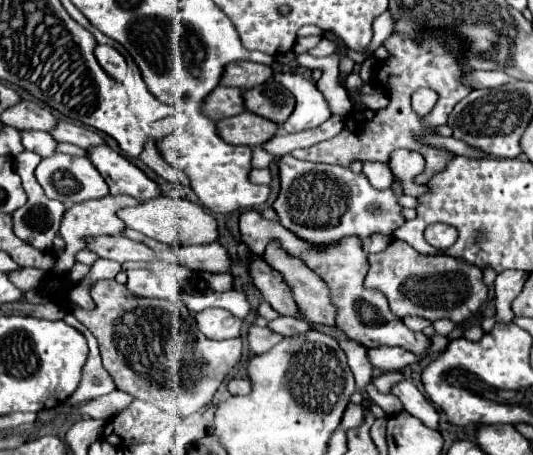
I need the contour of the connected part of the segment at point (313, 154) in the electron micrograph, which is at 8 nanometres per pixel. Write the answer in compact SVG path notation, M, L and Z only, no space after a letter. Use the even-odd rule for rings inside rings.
M425 33L423 37L419 37L419 41L413 41L413 39L407 39L407 37L401 37L401 35L391 35L383 43L389 49L391 59L379 63L379 69L375 73L375 81L389 93L391 103L385 109L379 109L379 111L369 111L369 109L367 111L351 111L345 119L343 131L337 137L323 141L323 143L317 143L309 149L293 151L291 155L295 159L313 161L313 163L349 165L353 159L387 163L391 151L395 151L399 147L415 149L427 161L425 171L418 175L415 181L427 183L435 173L439 173L443 167L447 167L453 153L449 155L449 151L445 151L445 149L425 147L425 145L415 141L415 135L425 135L425 133L431 133L431 129L435 125L445 125L451 109L463 97L467 97L467 93L471 91L471 89L461 85L463 71L461 71L459 51L457 51L457 45L451 45L451 43L455 43L455 39L441 35L441 33ZM419 87L429 87L429 89L439 93L439 101L435 103L435 107L423 119L417 117L417 113L411 107L411 95Z

